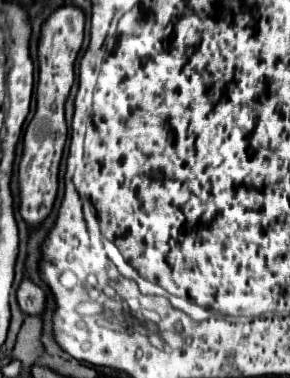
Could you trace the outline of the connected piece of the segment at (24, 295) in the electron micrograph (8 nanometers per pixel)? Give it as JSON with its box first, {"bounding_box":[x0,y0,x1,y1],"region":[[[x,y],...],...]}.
{"bounding_box":[16,279,46,315],"region":[[[24,279],[20,283],[20,289],[16,293],[18,305],[26,315],[42,315],[46,309],[46,293],[40,285],[32,283],[30,279]]]}

